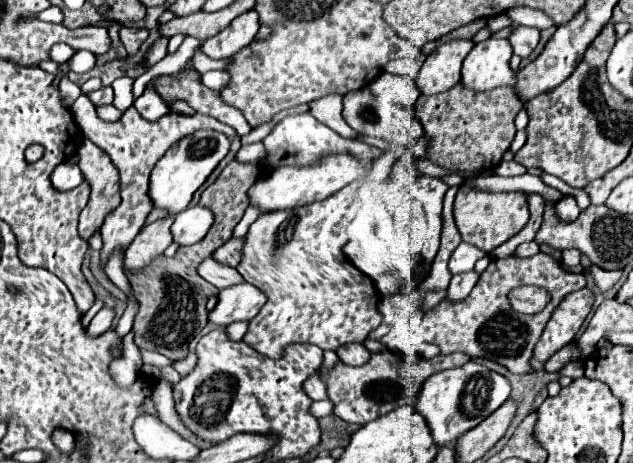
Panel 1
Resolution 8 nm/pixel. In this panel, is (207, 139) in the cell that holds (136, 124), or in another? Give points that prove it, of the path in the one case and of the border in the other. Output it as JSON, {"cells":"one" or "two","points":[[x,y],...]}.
{"cells":"two","points":[[150,183],[151,172],[154,170],[156,163],[180,139],[202,129],[213,129],[224,133],[231,140]]}

